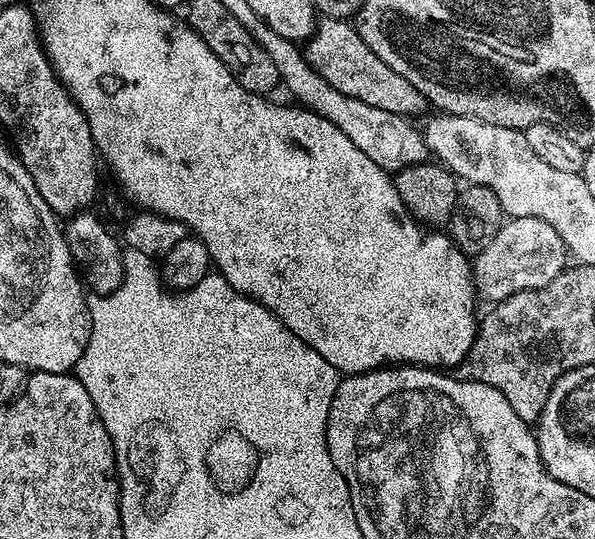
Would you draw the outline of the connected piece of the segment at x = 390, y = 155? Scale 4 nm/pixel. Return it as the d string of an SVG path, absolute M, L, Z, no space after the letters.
M269 27L265 30L265 39L260 39L257 44L265 50L267 57L271 57L271 61L275 61L277 78L297 98L294 100L347 133L347 137L351 137L351 141L355 141L355 145L359 145L359 149L363 149L363 153L367 153L375 165L396 173L430 158L431 152L424 134L418 128L416 131L411 127L406 116L387 113L387 109L375 109L375 105L367 105L359 101L359 97L347 97L347 93L339 93L339 89L327 85L325 78L307 62L304 50L294 40L279 37L279 33Z

